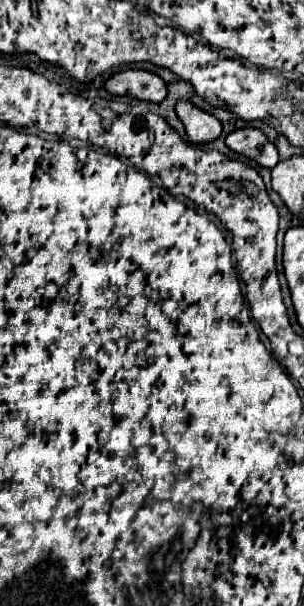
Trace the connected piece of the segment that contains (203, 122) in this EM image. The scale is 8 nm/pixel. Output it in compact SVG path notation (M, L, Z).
M189 99L177 101L175 111L193 143L209 143L221 135L221 121L195 107Z

